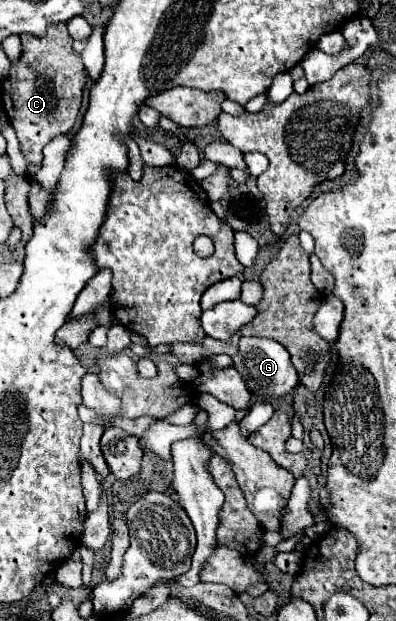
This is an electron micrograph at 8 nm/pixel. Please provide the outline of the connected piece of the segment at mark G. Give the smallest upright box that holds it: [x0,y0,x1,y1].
[233,337,299,401]

